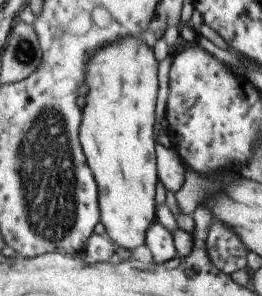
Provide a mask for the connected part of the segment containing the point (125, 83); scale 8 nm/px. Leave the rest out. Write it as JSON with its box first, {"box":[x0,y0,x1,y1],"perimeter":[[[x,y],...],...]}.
{"box":[78,40,156,250],"perimeter":[[[120,40],[100,48],[86,66],[86,104],[78,140],[97,188],[99,222],[111,242],[136,250],[154,220],[154,100],[156,60],[138,40]]]}

